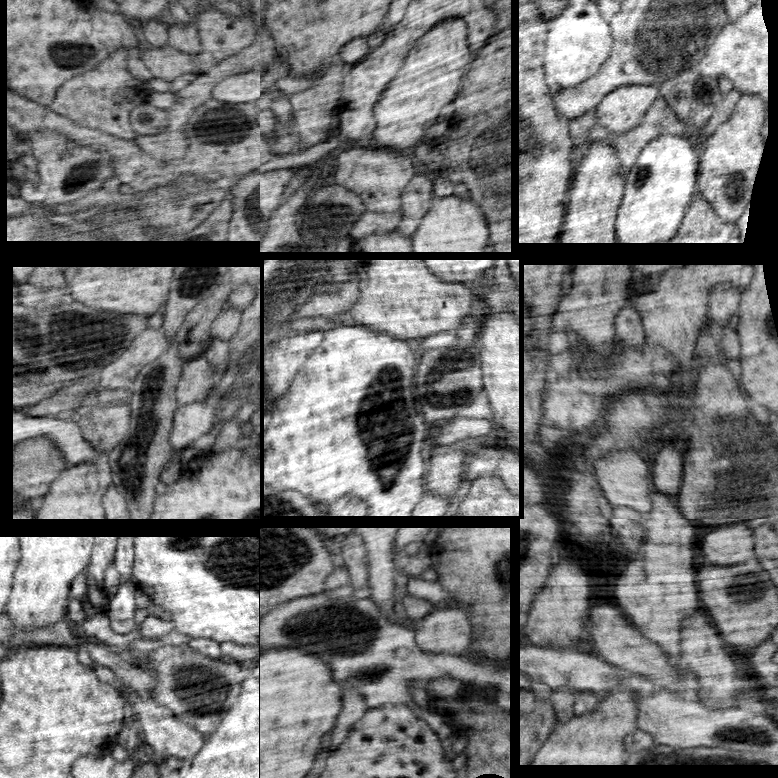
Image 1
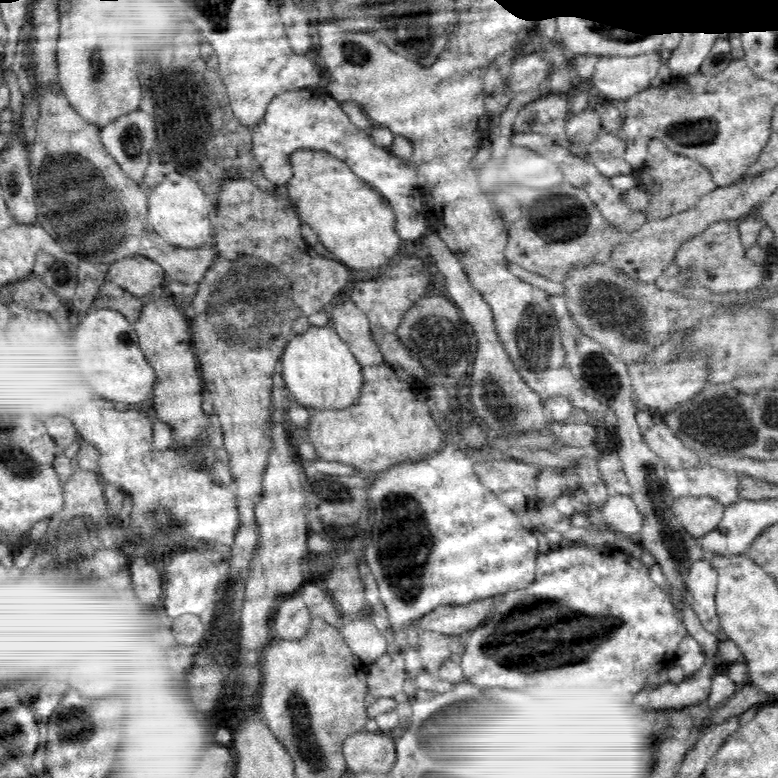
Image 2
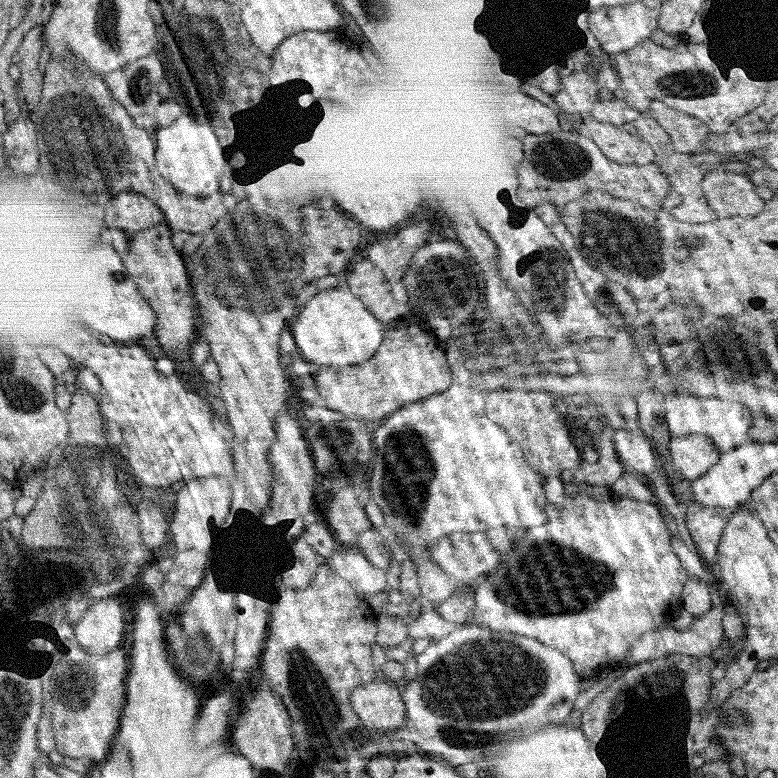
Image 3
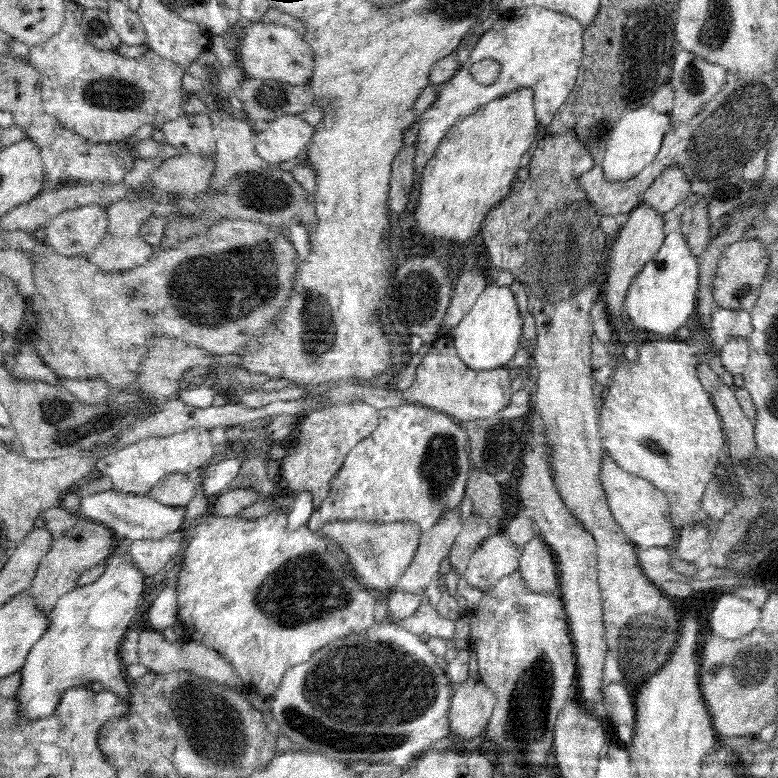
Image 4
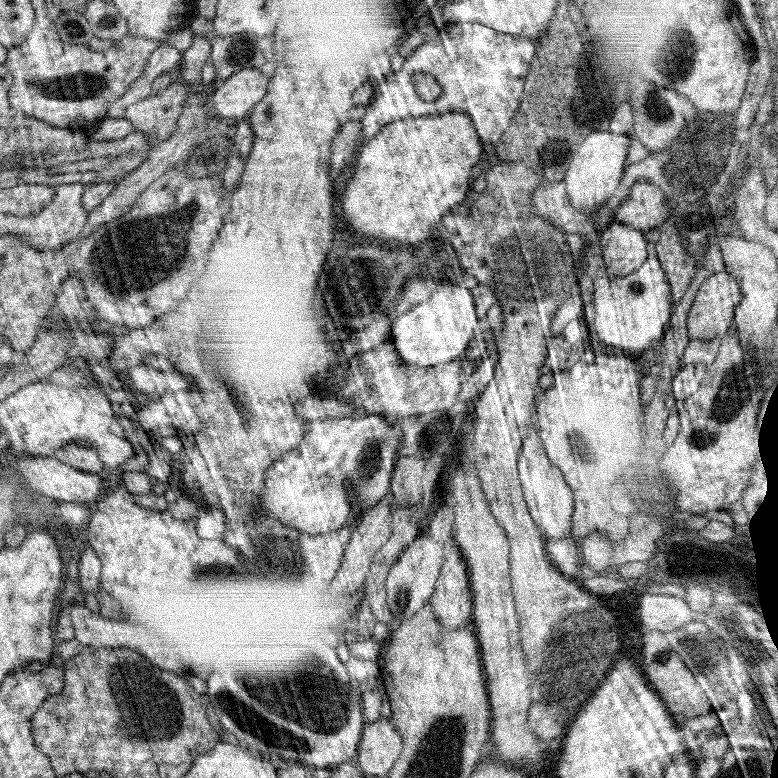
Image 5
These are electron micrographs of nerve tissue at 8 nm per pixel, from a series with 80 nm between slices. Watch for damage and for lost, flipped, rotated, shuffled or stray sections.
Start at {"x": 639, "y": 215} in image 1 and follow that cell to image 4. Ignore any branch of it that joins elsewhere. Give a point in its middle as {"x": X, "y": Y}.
{"x": 665, "y": 291}

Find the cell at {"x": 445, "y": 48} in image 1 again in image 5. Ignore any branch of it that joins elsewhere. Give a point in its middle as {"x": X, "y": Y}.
{"x": 409, "y": 177}

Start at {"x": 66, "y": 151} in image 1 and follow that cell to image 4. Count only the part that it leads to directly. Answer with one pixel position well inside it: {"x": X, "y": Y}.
{"x": 77, "y": 233}

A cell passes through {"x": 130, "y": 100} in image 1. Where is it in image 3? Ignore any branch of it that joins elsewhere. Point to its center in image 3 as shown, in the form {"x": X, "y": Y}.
{"x": 687, "y": 132}

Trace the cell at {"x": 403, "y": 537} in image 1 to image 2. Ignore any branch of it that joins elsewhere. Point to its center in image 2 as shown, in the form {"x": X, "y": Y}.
{"x": 362, "y": 636}

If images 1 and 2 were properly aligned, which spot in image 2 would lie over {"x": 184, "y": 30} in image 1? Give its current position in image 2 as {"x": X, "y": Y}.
{"x": 584, "y": 108}

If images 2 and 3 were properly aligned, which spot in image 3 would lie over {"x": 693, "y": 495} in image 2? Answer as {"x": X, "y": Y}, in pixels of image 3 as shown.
{"x": 694, "y": 430}

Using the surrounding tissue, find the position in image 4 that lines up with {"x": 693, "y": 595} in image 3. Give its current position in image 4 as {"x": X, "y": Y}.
{"x": 168, "y": 617}

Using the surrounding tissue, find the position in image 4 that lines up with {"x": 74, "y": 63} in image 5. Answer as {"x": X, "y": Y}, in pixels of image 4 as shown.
{"x": 102, "y": 68}

